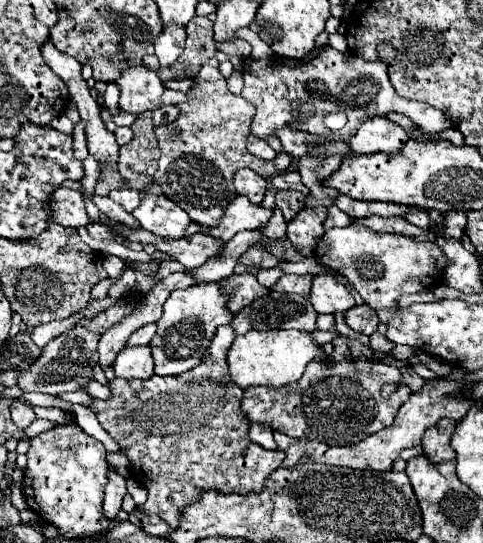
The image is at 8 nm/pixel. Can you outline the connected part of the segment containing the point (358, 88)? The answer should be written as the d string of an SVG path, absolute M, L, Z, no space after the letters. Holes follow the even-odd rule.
M327 47L317 59L305 63L303 67L289 69L281 65L279 61L243 61L243 97L251 101L257 107L255 121L251 125L251 133L255 137L267 139L275 135L281 127L293 127L307 133L317 133L321 137L333 139L333 141L349 141L353 133L371 117L385 115L389 111L397 111L407 115L413 123L423 127L427 133L437 133L441 129L451 127L451 121L439 113L437 109L431 109L429 105L423 105L419 101L407 101L399 97L389 83L387 77L387 65L381 61L365 61L351 53L339 53L333 47ZM295 103L311 103L313 115L307 121L297 121L295 115ZM343 111L347 115L347 123L339 131L331 131L325 127L325 117L329 113Z

